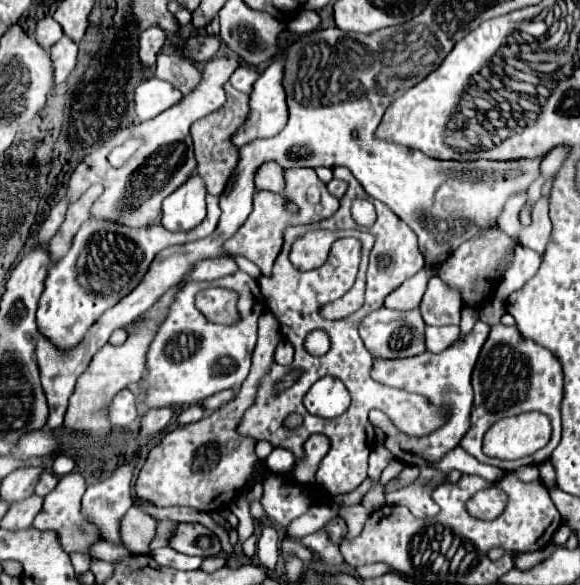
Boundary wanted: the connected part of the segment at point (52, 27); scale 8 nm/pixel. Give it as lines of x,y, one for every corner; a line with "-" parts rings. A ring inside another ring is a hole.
44,17
36,25
36,41
46,49
50,49
62,35
62,27
52,17

